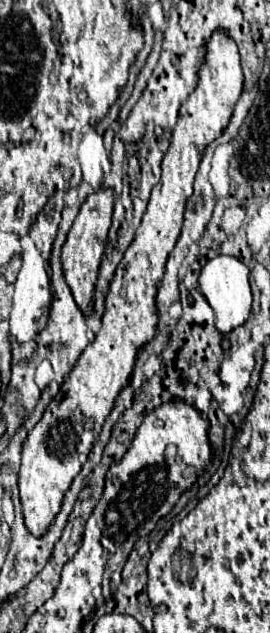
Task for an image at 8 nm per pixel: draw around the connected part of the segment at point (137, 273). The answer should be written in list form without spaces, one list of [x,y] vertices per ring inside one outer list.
[[[216,29],[206,43],[204,61],[198,69],[198,85],[180,107],[178,123],[172,129],[170,147],[162,159],[162,177],[152,189],[134,241],[124,251],[124,257],[108,285],[102,327],[94,341],[82,351],[68,377],[62,381],[60,395],[50,401],[42,419],[34,425],[22,443],[22,465],[18,477],[20,501],[26,527],[36,537],[48,531],[52,519],[60,511],[64,493],[88,459],[88,453],[98,433],[102,431],[104,419],[112,411],[118,393],[130,383],[136,353],[156,335],[158,311],[154,297],[164,275],[166,259],[174,249],[182,229],[184,207],[186,199],[192,195],[198,163],[206,145],[220,137],[222,129],[228,125],[232,109],[242,93],[242,83],[244,75],[238,47],[224,29]]]

